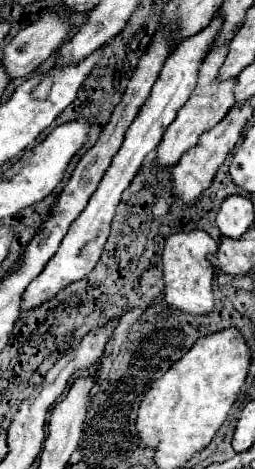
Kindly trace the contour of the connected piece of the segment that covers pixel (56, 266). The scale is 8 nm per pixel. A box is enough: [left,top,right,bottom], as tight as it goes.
[21,16,221,314]

